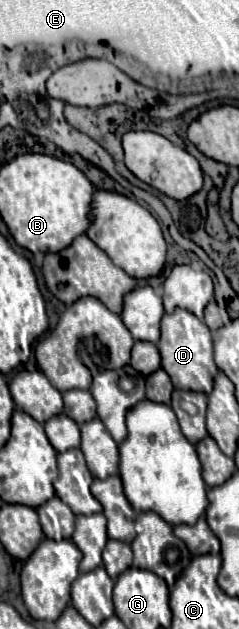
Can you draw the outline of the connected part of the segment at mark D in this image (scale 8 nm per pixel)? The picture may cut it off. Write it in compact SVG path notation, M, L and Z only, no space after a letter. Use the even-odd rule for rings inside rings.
M189 311L167 313L165 319L161 319L161 341L157 347L161 353L161 367L171 377L175 389L211 393L217 367L213 363L211 333L203 321L199 321L195 315L189 315Z

